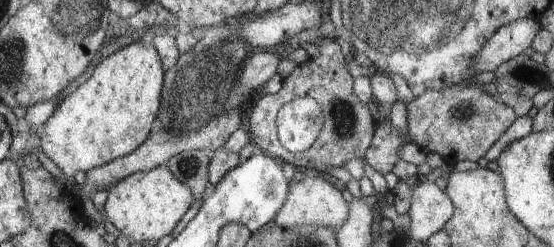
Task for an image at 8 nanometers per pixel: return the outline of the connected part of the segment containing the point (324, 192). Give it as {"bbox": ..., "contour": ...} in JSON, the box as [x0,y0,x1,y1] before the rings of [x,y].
{"bbox":[274,171,348,231],"contour":[[[305,171],[303,180],[291,181],[287,200],[283,208],[277,213],[274,222],[285,230],[296,229],[297,226],[321,226],[338,231],[348,221],[347,202],[343,200],[343,194],[331,186],[327,180],[321,178],[321,173],[309,173]]]}

